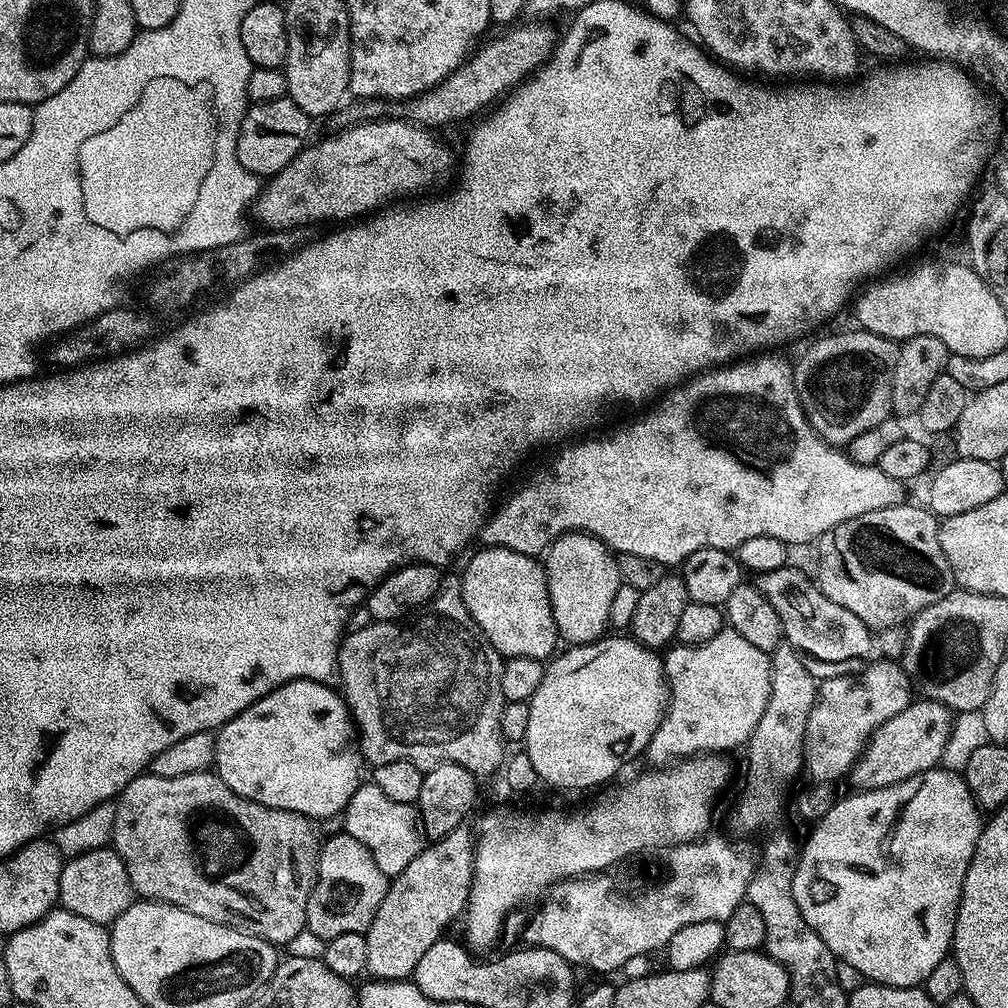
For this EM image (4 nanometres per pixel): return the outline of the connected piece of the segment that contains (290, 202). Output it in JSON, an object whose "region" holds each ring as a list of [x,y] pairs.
{"region":[[[368,120],[317,144],[309,143],[263,185],[254,204],[261,225],[272,230],[300,230],[303,224],[319,220],[364,218],[383,209],[387,200],[416,196],[442,183],[452,172],[451,154],[429,129],[405,120]]]}

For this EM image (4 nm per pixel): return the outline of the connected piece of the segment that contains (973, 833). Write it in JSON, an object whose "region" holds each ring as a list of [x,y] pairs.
{"region":[[[937,766],[928,772],[919,773],[917,776],[906,778],[894,785],[885,788],[870,789],[868,791],[856,790],[853,796],[837,799],[830,811],[818,821],[815,821],[812,833],[804,844],[804,849],[799,849],[798,859],[795,861],[796,873],[794,874],[794,902],[798,902],[798,910],[802,910],[802,918],[826,942],[826,946],[837,960],[850,962],[854,970],[863,974],[865,981],[874,984],[885,984],[895,988],[914,988],[923,985],[929,978],[934,966],[942,962],[948,955],[952,946],[952,935],[956,925],[956,911],[960,905],[962,882],[966,878],[968,864],[976,849],[982,827],[981,809],[976,807],[976,800],[970,794],[963,775],[959,771],[949,770]]]}

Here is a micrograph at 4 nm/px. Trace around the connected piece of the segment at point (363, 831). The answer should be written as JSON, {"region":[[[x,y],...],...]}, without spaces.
{"region":[[[361,783],[344,807],[343,813],[343,831],[347,832],[350,838],[358,838],[358,842],[362,842],[362,846],[366,846],[370,854],[374,854],[374,862],[378,862],[378,870],[382,870],[384,876],[393,878],[402,874],[406,866],[425,848],[424,823],[419,807],[386,798],[386,794],[382,794],[382,790],[378,790],[374,783]]]}

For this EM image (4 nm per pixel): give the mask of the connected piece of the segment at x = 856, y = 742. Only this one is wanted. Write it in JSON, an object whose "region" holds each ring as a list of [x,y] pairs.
{"region":[[[883,658],[877,661],[877,664],[869,663],[862,674],[819,681],[814,710],[810,710],[804,735],[804,768],[813,781],[836,782],[839,776],[845,777],[872,732],[913,702],[913,689],[903,667]]]}

